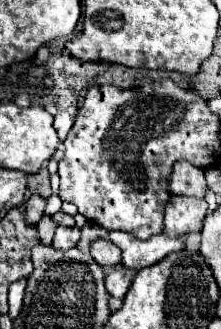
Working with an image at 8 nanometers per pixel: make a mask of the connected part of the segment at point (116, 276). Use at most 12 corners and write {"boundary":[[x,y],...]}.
{"boundary":[[115,268],[107,274],[107,292],[125,298],[137,270]]}

